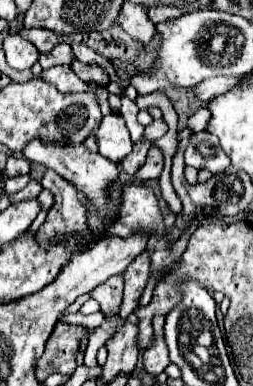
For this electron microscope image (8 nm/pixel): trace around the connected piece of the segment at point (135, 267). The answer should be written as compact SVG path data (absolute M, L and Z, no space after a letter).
M145 251L137 259L133 259L129 263L129 267L123 271L125 299L123 299L121 313L119 313L121 317L127 317L137 307L139 297L147 285L147 275L149 275L149 251Z

